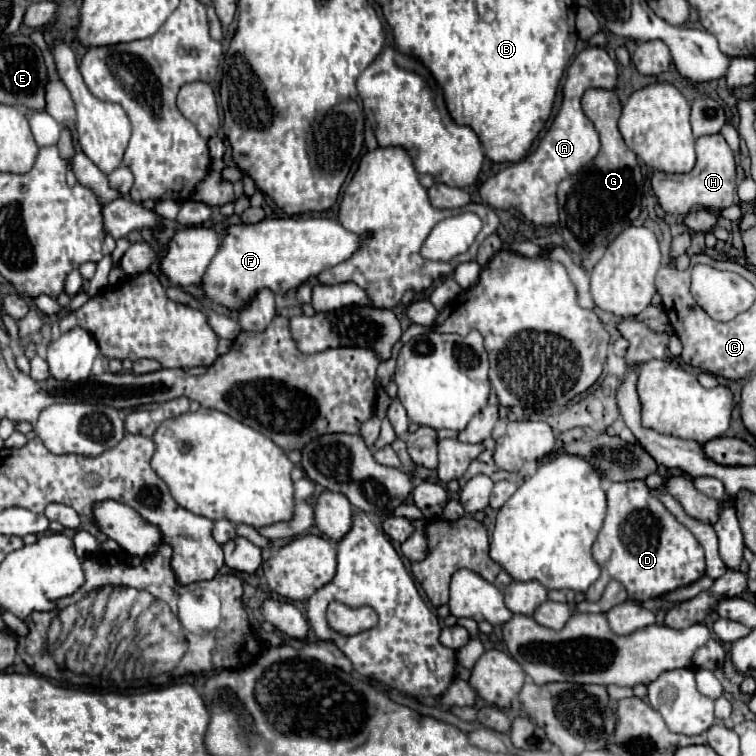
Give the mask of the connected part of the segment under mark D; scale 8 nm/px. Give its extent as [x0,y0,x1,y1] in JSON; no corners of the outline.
[585,480,705,602]

